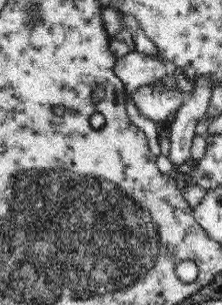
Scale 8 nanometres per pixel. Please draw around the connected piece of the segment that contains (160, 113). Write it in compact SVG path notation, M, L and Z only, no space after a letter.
M172 68L164 74L162 80L152 82L148 87L137 88L131 95L142 116L155 123L170 120L187 98L187 93L178 86Z

